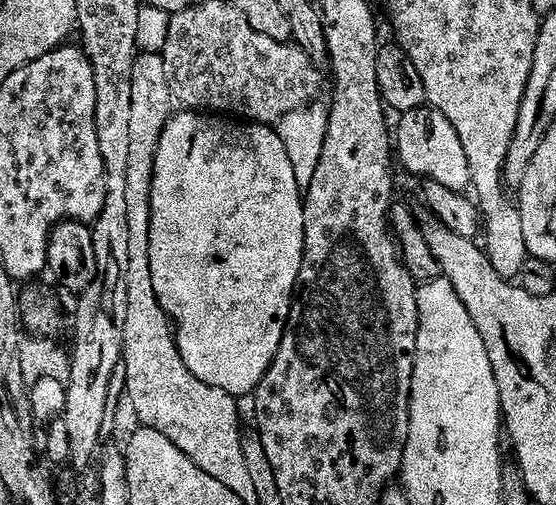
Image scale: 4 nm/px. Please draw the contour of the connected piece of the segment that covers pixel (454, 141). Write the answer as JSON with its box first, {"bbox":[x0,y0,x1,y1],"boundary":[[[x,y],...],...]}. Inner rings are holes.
{"bbox":[395,106,471,192],"boundary":[[[428,106],[417,111],[406,111],[400,116],[401,124],[395,127],[395,155],[413,175],[434,179],[447,189],[464,192],[470,186],[471,169],[467,165],[467,153],[463,153],[463,141],[455,133],[455,125],[438,111]]]}

